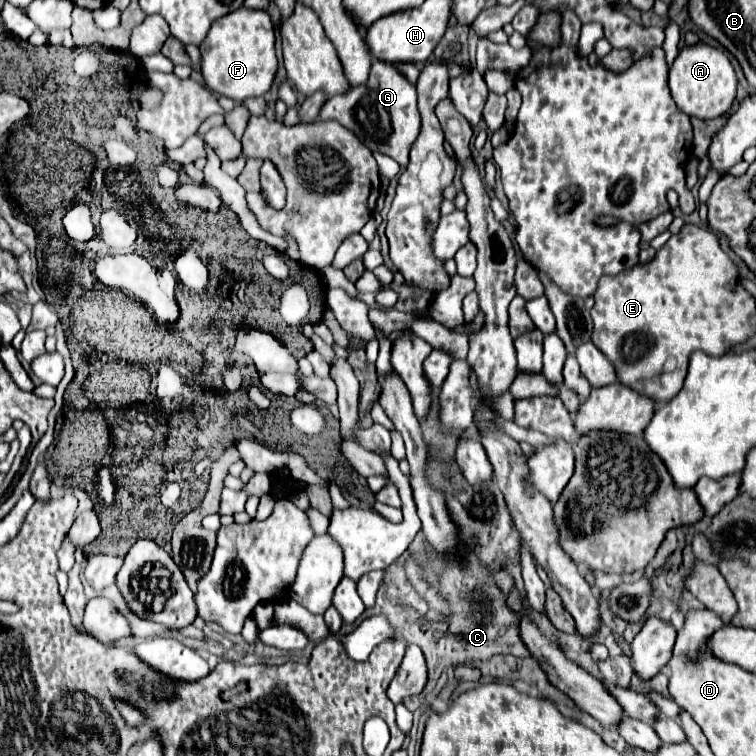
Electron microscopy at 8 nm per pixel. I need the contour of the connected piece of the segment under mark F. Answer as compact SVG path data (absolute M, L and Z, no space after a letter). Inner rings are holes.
M238 8L212 22L212 28L200 44L200 74L208 90L242 102L250 96L264 96L274 80L278 60L274 52L276 32L266 10Z

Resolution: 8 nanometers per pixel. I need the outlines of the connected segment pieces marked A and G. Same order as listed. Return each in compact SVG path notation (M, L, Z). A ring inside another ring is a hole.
M706 42L684 46L670 68L670 92L676 106L684 114L698 116L702 120L718 118L720 114L728 112L736 98L736 86L738 78L728 56L720 48L714 48Z
M376 60L372 64L368 82L352 88L352 94L340 98L340 102L336 96L328 100L322 106L318 120L338 120L342 126L352 130L356 138L362 144L366 144L372 152L386 154L394 158L400 164L400 168L406 168L410 146L420 132L420 114L416 108L416 86L410 84L408 78L396 66L380 64ZM346 98L350 98L348 106L346 106Z

